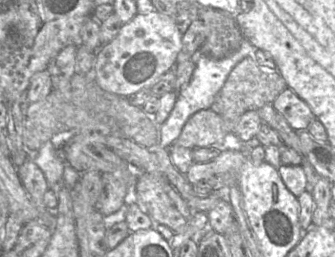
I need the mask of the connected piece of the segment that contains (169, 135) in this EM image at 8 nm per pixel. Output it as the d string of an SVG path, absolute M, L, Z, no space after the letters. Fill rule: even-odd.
M244 38L240 48L228 57L222 59L214 59L208 57L198 50L195 53L195 58L192 60L196 63L192 78L187 88L178 95L177 101L170 112L168 118L161 125L160 131L160 146L164 148L171 147L179 138L186 122L195 113L200 110L210 109L221 89L223 88L229 74L233 68L244 58L250 56L254 59L254 50L256 48Z

